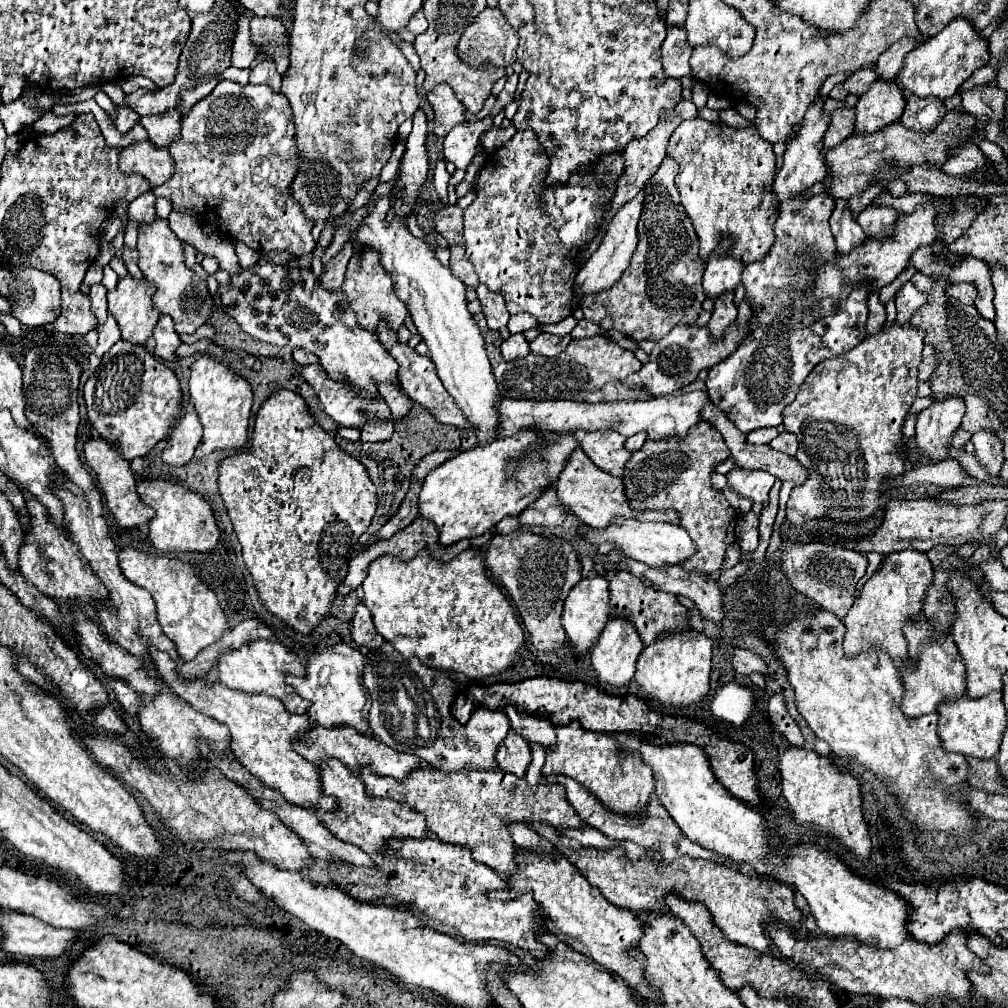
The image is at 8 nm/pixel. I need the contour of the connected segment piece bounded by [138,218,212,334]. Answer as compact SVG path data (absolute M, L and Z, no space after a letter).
M156 218L152 224L140 226L138 252L140 252L138 266L144 274L144 278L156 286L156 292L152 296L154 308L174 320L176 332L178 334L192 334L202 324L206 324L212 314L212 296L206 288L206 282L202 282L190 268L186 268L180 240L168 228L166 220Z

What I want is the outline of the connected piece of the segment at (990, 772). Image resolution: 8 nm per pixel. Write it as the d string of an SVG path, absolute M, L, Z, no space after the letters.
M966 757L966 760L971 766L968 781L972 787L985 790L990 794L995 794L1000 790L998 766L995 759L986 761Z

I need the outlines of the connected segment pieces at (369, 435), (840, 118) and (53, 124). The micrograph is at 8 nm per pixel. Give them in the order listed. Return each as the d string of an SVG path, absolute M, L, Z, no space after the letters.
M372 418L370 424L366 424L362 428L362 440L364 442L382 442L382 440L392 438L392 434L394 434L392 420L376 420L376 418Z
M840 108L830 114L830 124L828 130L824 132L822 144L824 148L832 148L846 140L854 132L854 108Z
M48 112L48 114L40 116L40 120L36 120L32 124L32 128L38 134L50 134L50 132L56 132L56 130L60 130L64 126L70 126L72 120L74 120L74 114L68 114L68 116L62 116L60 118L60 116L54 116L52 112Z

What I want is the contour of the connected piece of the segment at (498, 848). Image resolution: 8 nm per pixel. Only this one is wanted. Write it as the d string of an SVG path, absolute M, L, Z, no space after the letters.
M422 768L412 772L404 782L396 782L392 778L382 778L378 774L372 774L370 770L364 770L362 780L366 784L366 790L372 796L380 796L380 798L392 798L396 802L402 804L410 804L414 810L422 812L426 816L428 822L428 830L432 834L436 834L440 840L448 842L448 844L456 844L456 846L464 846L472 852L472 858L476 862L484 862L490 868L494 868L498 874L512 874L516 872L516 844L512 842L512 836L508 832L510 824L516 822L546 822L554 828L586 828L588 824L578 816L578 812L574 812L574 808L570 806L568 798L566 798L566 790L562 784L538 784L538 786L528 786L524 778L516 778L514 774L492 770L492 772L468 772L468 770L460 770L454 774L444 774L440 770L430 770L430 768Z

